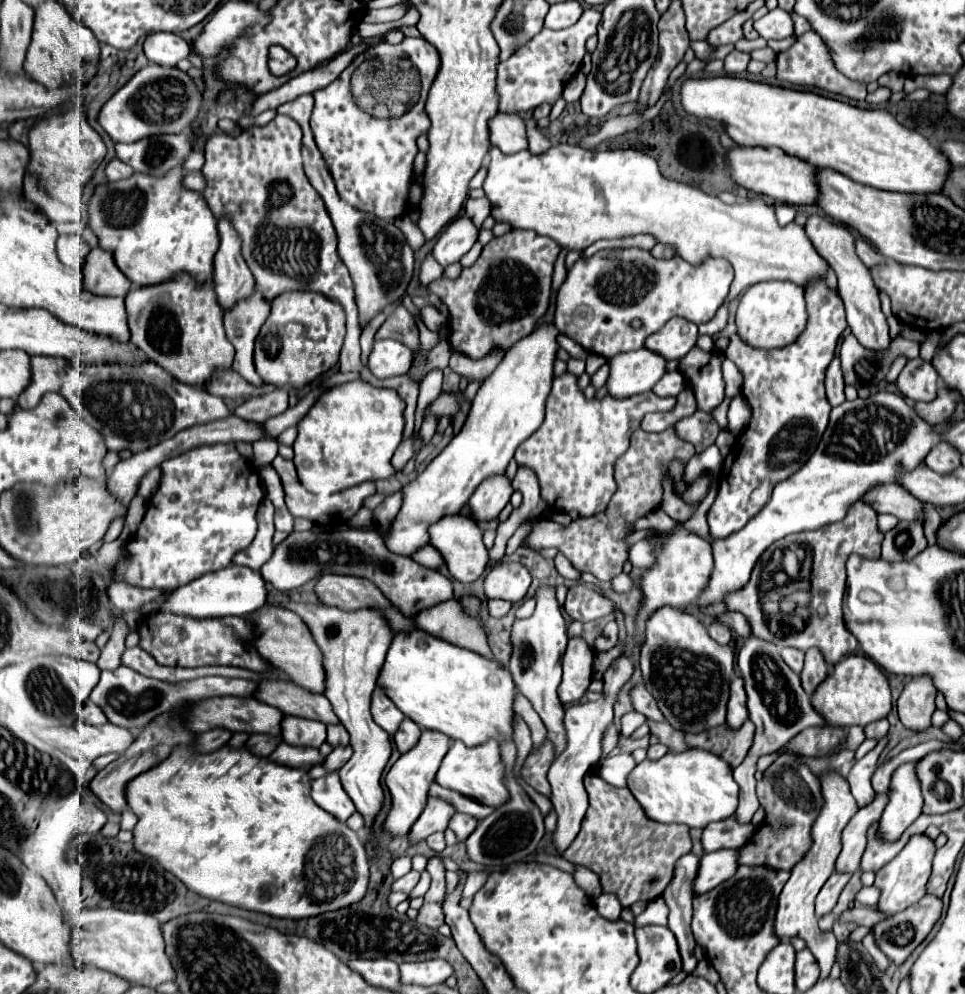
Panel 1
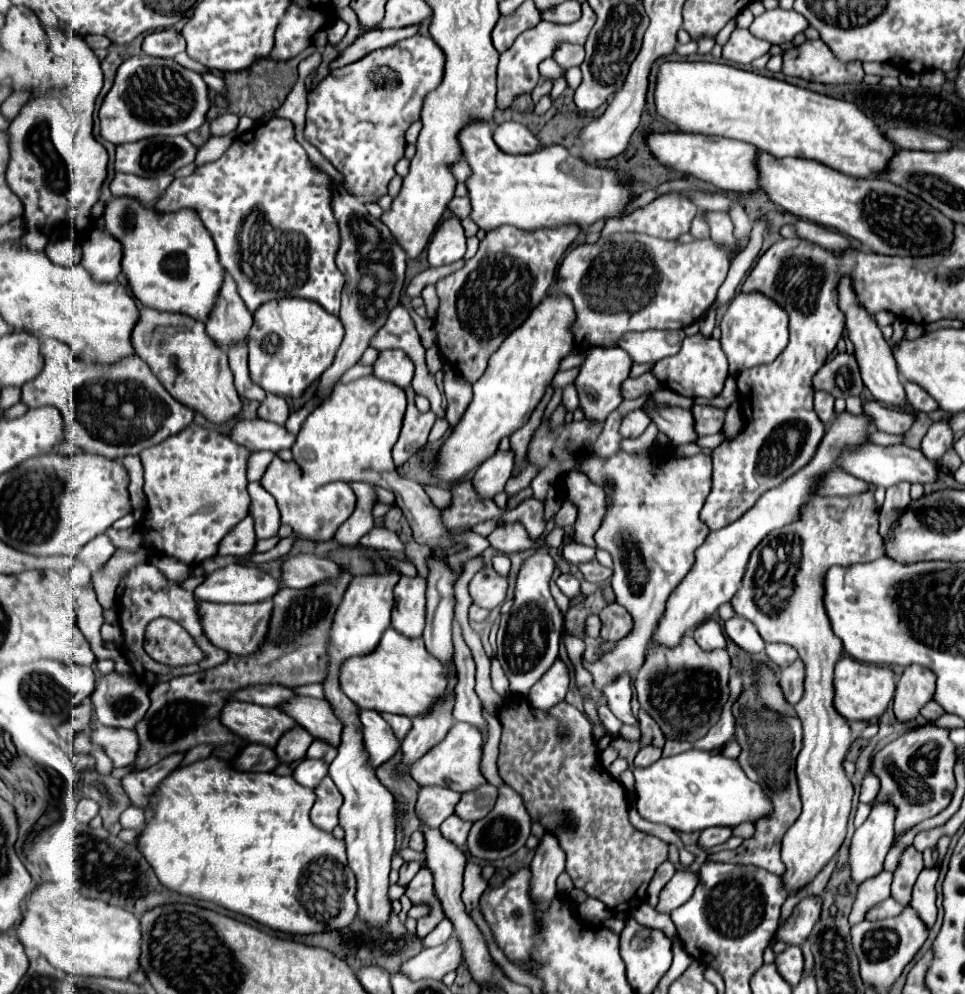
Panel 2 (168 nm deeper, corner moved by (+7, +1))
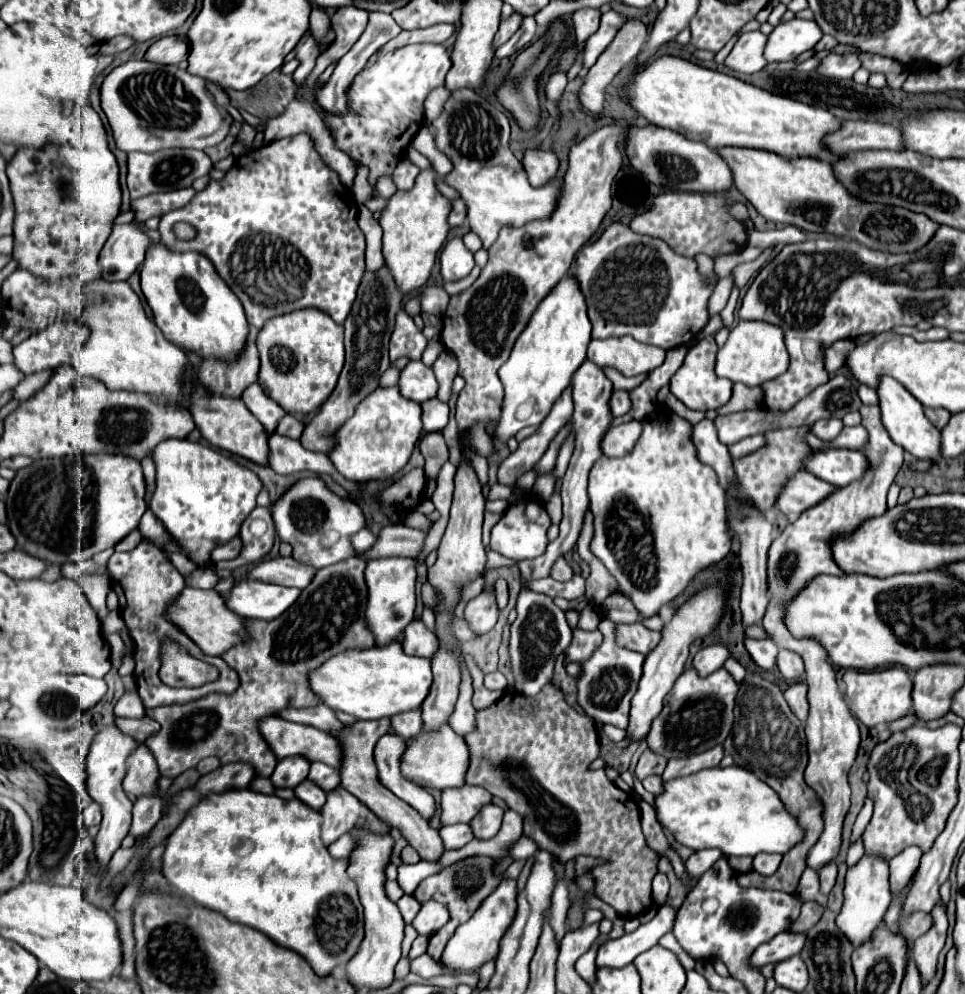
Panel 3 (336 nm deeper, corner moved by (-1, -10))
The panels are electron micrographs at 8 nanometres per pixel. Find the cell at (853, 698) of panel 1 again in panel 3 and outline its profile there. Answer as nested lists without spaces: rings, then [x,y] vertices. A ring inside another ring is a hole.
[[[888,667],[882,671],[846,671],[844,695],[852,715],[866,727],[882,727],[912,711],[912,679],[902,667]]]

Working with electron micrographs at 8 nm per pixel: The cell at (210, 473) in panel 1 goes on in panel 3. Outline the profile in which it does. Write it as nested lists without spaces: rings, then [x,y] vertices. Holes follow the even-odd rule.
[[[166,439],[164,443],[160,443],[154,451],[154,463],[156,463],[156,489],[150,499],[152,513],[178,539],[180,547],[188,551],[188,557],[196,565],[210,561],[212,547],[236,537],[240,531],[240,525],[256,507],[256,495],[262,489],[260,479],[250,469],[234,463],[230,457],[206,445],[192,443],[188,439]]]

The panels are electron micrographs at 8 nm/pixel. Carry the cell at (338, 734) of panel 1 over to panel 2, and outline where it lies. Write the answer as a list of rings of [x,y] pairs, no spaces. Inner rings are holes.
[[[314,740],[312,746],[308,748],[308,758],[320,758],[330,764],[336,758],[336,752],[338,752],[338,748],[328,744],[326,740]]]

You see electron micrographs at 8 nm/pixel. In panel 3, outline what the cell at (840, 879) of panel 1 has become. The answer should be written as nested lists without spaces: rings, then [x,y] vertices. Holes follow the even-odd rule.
[[[780,933],[772,937],[770,941],[762,943],[750,957],[752,967],[764,967],[768,963],[780,963],[788,957],[794,957],[800,953],[800,947],[804,947],[806,935],[792,935],[792,933]]]

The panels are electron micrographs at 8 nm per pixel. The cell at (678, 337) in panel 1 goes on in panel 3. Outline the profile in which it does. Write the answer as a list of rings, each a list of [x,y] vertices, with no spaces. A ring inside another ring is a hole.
[[[608,337],[608,339],[592,339],[588,345],[588,359],[598,367],[614,367],[622,375],[632,377],[640,373],[650,373],[658,365],[662,365],[666,351],[660,347],[648,347],[644,343],[636,343],[632,337]]]

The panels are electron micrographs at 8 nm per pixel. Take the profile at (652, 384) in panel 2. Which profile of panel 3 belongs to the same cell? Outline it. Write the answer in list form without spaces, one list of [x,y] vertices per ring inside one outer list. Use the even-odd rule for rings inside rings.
[[[614,391],[610,397],[610,413],[612,417],[620,417],[630,411],[630,399],[628,391]]]

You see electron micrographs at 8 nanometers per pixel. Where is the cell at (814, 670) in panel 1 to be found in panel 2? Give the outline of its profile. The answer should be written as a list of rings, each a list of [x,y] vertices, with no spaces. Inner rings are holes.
[[[796,660],[794,664],[782,670],[780,686],[784,688],[784,696],[792,706],[800,702],[804,694],[804,662],[802,660]]]

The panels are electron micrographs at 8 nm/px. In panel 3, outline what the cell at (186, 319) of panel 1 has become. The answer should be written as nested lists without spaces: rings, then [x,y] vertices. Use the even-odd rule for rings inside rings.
[[[196,385],[192,393],[192,407],[190,413],[194,417],[196,427],[200,429],[202,437],[224,451],[230,451],[234,455],[240,455],[256,465],[268,467],[270,465],[270,451],[268,451],[268,435],[264,427],[260,427],[260,421],[244,407],[242,399],[208,399],[204,395],[204,389]]]

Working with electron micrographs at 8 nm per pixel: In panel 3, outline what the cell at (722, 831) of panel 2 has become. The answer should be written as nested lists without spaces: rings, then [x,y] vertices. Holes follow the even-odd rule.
[[[704,849],[704,851],[694,851],[684,867],[686,867],[686,873],[690,877],[700,877],[704,871],[708,871],[712,867],[712,863],[716,863],[716,859],[720,859],[720,851],[712,851],[712,849]]]

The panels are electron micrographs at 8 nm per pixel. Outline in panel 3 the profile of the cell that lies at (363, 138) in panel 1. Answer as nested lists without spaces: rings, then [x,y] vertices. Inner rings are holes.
[[[420,43],[420,45],[408,45],[408,47],[400,47],[392,53],[382,55],[374,65],[366,67],[360,71],[360,75],[356,75],[352,87],[348,89],[348,97],[352,107],[348,107],[348,111],[344,115],[326,115],[326,125],[332,131],[336,145],[346,151],[356,163],[364,163],[370,167],[370,183],[376,185],[376,179],[382,175],[392,175],[396,163],[400,161],[400,155],[404,153],[404,149],[408,147],[408,143],[412,141],[412,137],[418,133],[422,121],[424,121],[424,99],[428,97],[428,93],[438,87],[444,85],[444,77],[450,69],[450,53],[444,49],[444,45],[436,45],[436,43]]]

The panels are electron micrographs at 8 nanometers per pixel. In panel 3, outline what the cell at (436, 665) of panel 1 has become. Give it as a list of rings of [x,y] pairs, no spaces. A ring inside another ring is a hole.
[[[392,641],[370,649],[348,649],[332,655],[308,673],[308,685],[320,703],[332,711],[350,713],[356,719],[380,719],[420,707],[432,685],[432,671],[428,659],[406,655],[402,645]]]

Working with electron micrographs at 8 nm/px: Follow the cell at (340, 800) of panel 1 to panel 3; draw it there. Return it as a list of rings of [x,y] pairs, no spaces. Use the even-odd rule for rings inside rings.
[[[336,787],[326,793],[326,803],[322,807],[322,841],[324,845],[332,845],[338,837],[350,833],[352,829],[366,829],[378,835],[390,831],[390,825],[378,819],[360,799],[348,793],[344,787]]]

